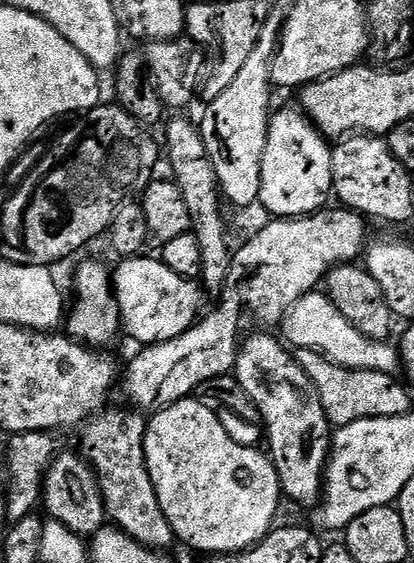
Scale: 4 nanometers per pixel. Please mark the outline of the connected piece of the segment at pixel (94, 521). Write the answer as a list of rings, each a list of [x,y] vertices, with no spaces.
[[[61,451],[49,464],[44,474],[42,508],[48,511],[47,515],[51,519],[62,522],[62,526],[69,528],[75,536],[89,538],[106,524],[104,496],[100,492],[100,484],[92,471],[92,465],[83,455],[73,452]]]

